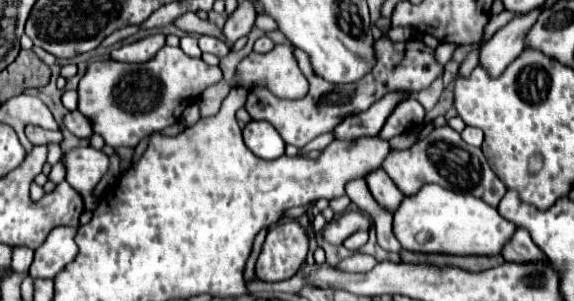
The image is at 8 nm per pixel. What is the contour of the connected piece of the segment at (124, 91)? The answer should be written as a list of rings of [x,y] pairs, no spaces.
[[[165,45],[153,59],[145,63],[119,63],[113,59],[89,63],[77,89],[79,111],[91,119],[93,131],[99,133],[107,145],[137,147],[143,137],[177,123],[183,109],[193,103],[209,85],[219,81],[219,67],[211,67],[203,59],[187,57],[179,47]]]

